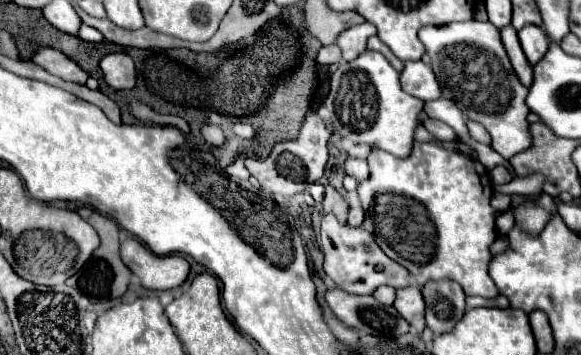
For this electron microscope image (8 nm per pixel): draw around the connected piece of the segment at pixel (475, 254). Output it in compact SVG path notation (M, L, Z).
M415 142L407 158L395 158L389 152L373 148L367 156L367 162L369 178L359 182L357 194L367 214L363 228L367 228L375 236L375 242L381 246L381 250L397 264L405 266L419 284L449 278L459 282L467 296L495 298L497 286L487 274L487 264L491 260L489 246L497 238L495 210L489 204L493 188L489 172L481 166L481 162L447 150L437 142Z

